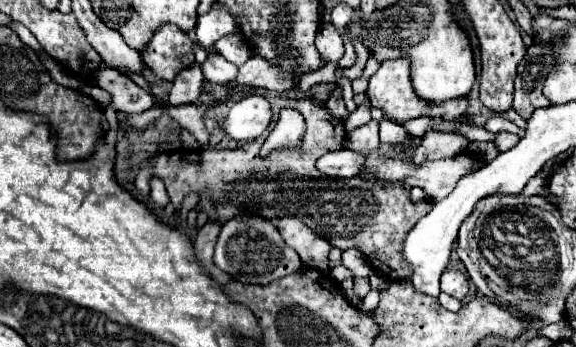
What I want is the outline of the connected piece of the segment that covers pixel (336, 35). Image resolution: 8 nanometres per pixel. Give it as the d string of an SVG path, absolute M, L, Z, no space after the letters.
M323 23L317 33L317 49L325 61L339 61L343 57L343 37L341 33L331 25Z

